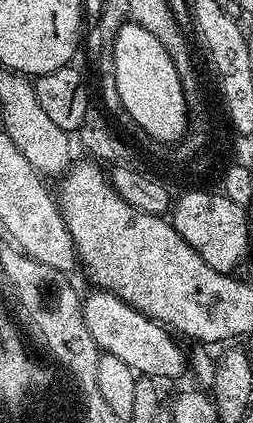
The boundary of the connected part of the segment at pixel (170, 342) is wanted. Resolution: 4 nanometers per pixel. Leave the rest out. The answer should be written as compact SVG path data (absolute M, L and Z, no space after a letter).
M93 291L81 302L82 323L95 339L101 353L110 353L145 379L177 377L187 369L187 353L177 346L178 338L160 321L151 321L135 307L114 296L113 293Z

